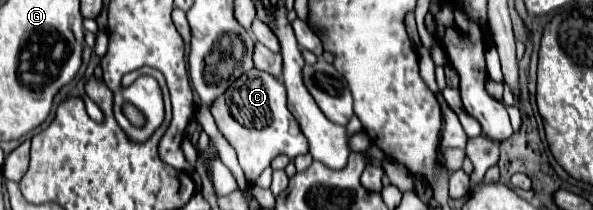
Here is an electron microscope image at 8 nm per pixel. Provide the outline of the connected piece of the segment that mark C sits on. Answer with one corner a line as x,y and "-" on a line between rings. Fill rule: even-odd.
256,68
244,72
210,110
218,130
234,146
248,182
254,182
278,154
286,154
292,160
300,154
308,154
308,140
304,138
296,118
286,108
284,84
268,72

